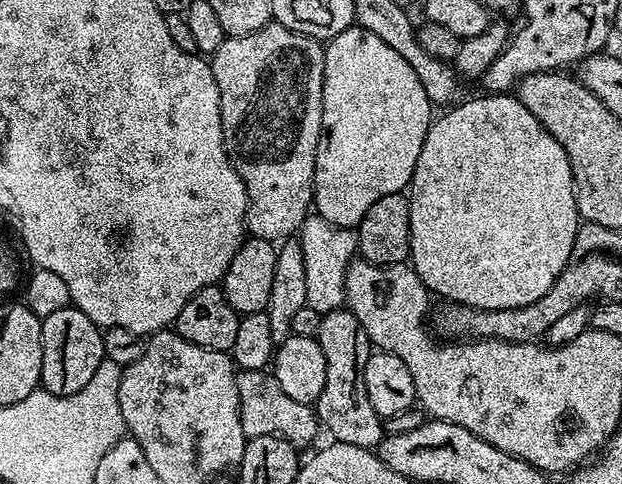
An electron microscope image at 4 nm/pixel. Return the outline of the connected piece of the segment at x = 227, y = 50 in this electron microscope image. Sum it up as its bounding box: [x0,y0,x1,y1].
[211,21,325,244]

